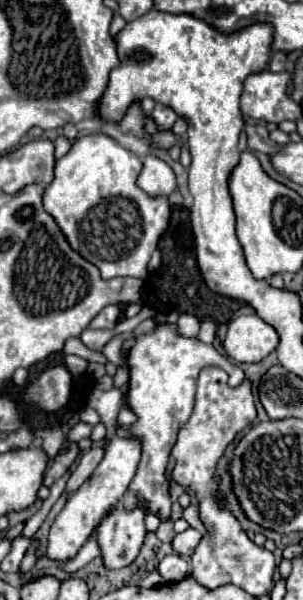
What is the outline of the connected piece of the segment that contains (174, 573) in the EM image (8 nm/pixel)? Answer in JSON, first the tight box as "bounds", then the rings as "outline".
{"bounds":[159,554,189,582],"outline":[[[169,554],[161,560],[159,574],[165,582],[181,582],[181,578],[189,576],[189,562],[179,554]]]}

